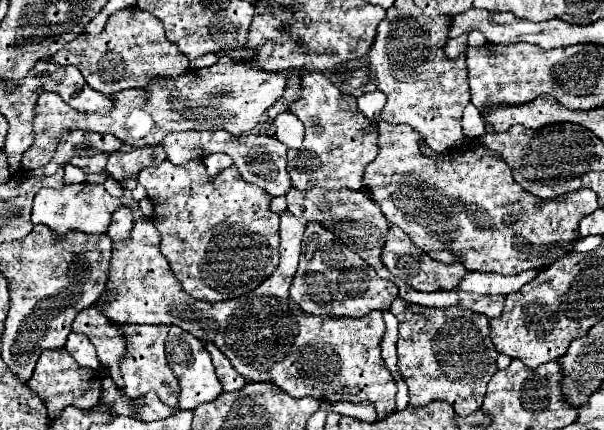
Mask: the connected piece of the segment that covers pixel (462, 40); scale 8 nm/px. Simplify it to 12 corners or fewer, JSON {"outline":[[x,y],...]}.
{"outline":[[468,34],[450,38],[444,46],[448,58],[456,58],[468,48]]}

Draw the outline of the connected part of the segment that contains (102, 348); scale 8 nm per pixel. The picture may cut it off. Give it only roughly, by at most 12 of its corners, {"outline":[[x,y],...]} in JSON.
{"outline":[[91,306],[76,316],[72,332],[84,334],[118,388],[124,340]]}

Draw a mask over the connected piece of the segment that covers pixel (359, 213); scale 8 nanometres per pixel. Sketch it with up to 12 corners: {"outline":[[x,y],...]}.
{"outline":[[300,192],[288,210],[340,234],[380,278],[390,224],[366,192]]}

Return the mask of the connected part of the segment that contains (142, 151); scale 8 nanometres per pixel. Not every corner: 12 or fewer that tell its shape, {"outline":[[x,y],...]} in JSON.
{"outline":[[158,146],[112,152],[106,172],[134,190],[142,168],[166,160]]}

